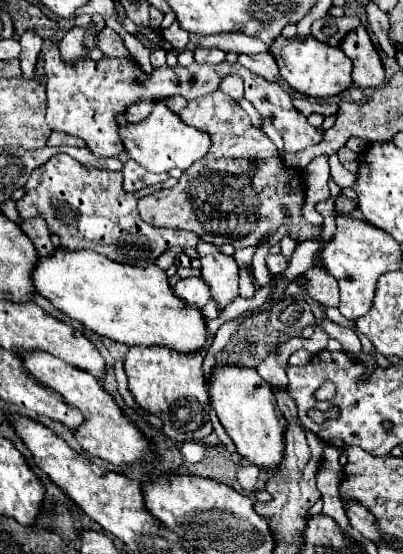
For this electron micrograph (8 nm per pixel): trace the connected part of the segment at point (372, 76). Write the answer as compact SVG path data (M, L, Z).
M360 25L358 29L350 31L346 35L346 41L342 41L340 47L354 63L352 69L352 81L356 87L362 89L372 89L372 87L380 87L386 81L386 73L384 73L384 63L376 51L376 47L372 45L368 31L364 25Z

